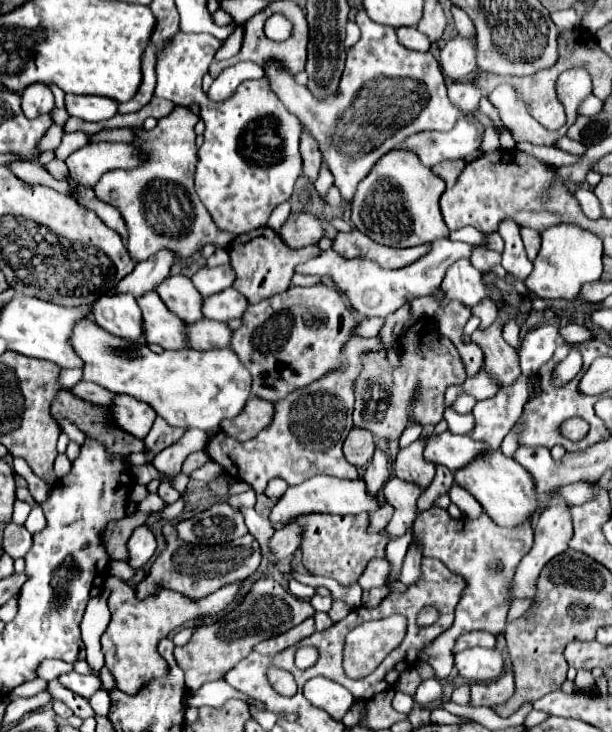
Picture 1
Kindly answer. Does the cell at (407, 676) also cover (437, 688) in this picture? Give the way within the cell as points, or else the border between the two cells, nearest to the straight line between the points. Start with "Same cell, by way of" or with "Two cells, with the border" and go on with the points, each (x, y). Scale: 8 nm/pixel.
Two cells, with the border (413, 696), (415, 696), (415, 693), (417, 692), (417, 689), (419, 688), (420, 682), (422, 680)

